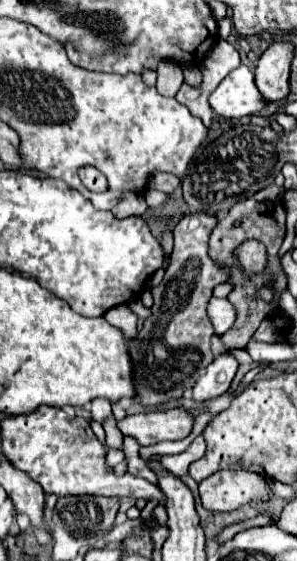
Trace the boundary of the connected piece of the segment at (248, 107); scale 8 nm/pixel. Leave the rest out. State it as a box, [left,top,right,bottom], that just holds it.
[210,65,264,119]

